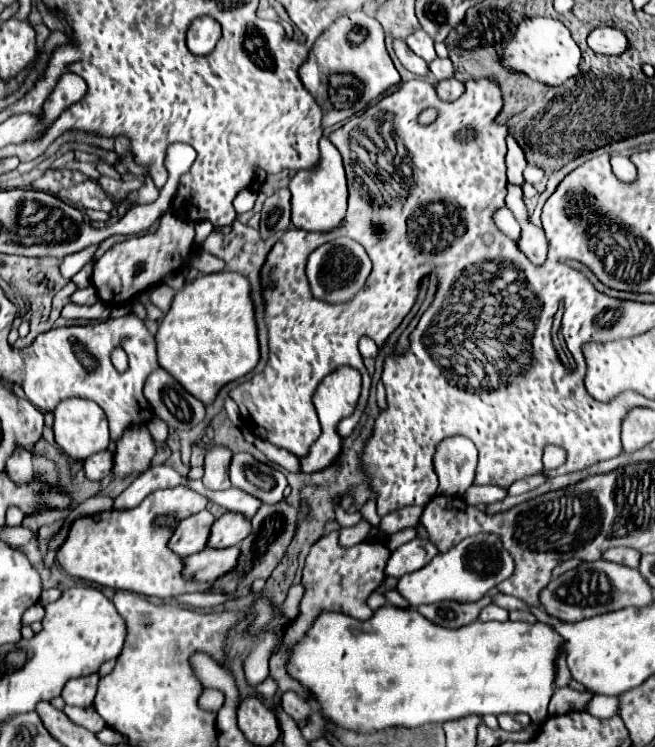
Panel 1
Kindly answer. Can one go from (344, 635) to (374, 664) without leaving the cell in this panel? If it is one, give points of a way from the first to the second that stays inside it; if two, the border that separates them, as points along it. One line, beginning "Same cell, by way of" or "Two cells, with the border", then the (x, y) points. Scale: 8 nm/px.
Same cell, by way of (356, 654)

